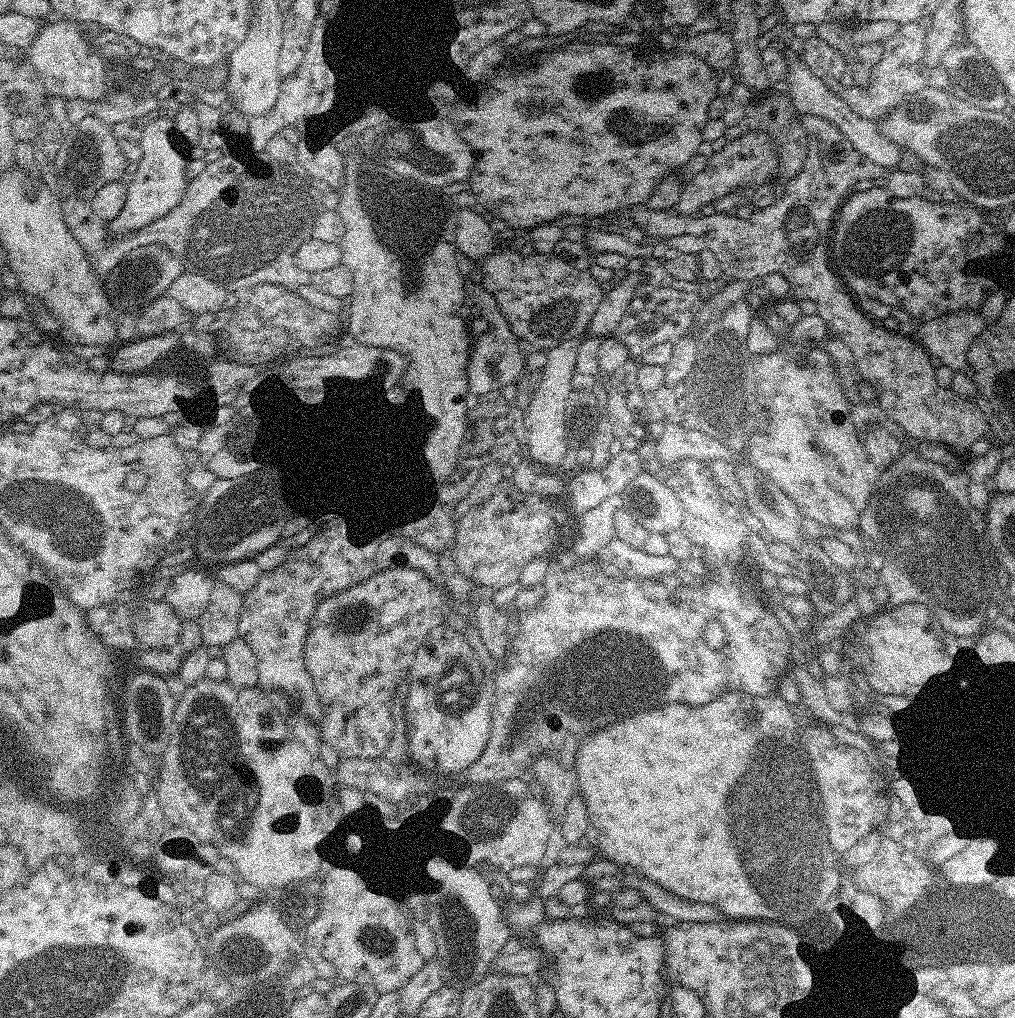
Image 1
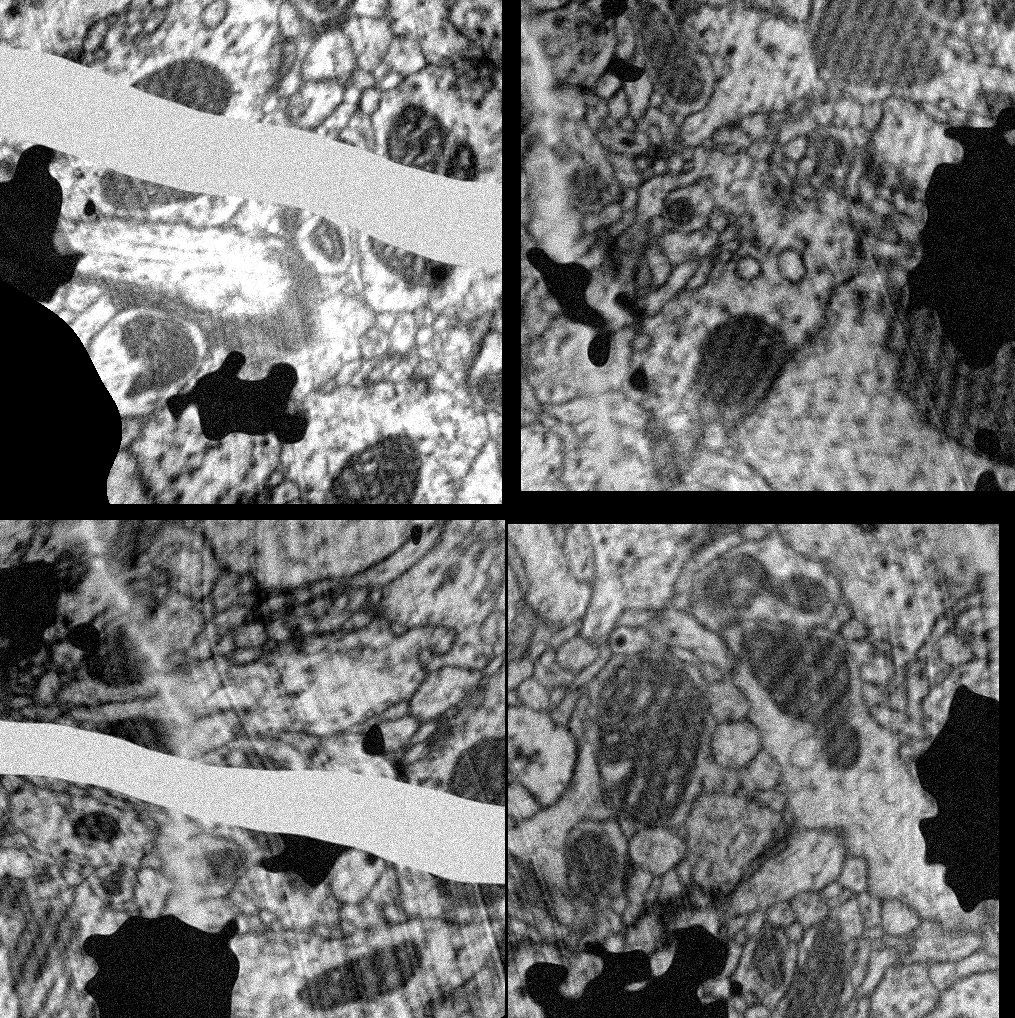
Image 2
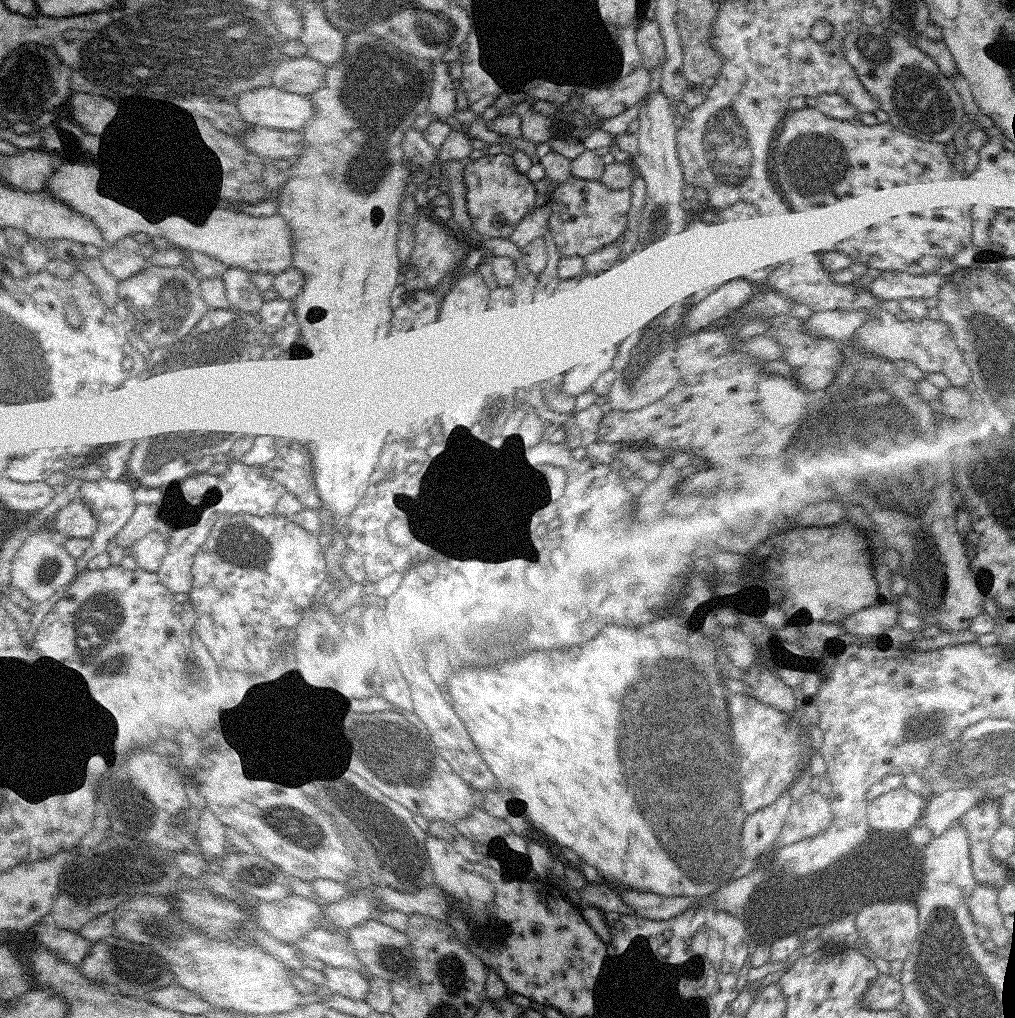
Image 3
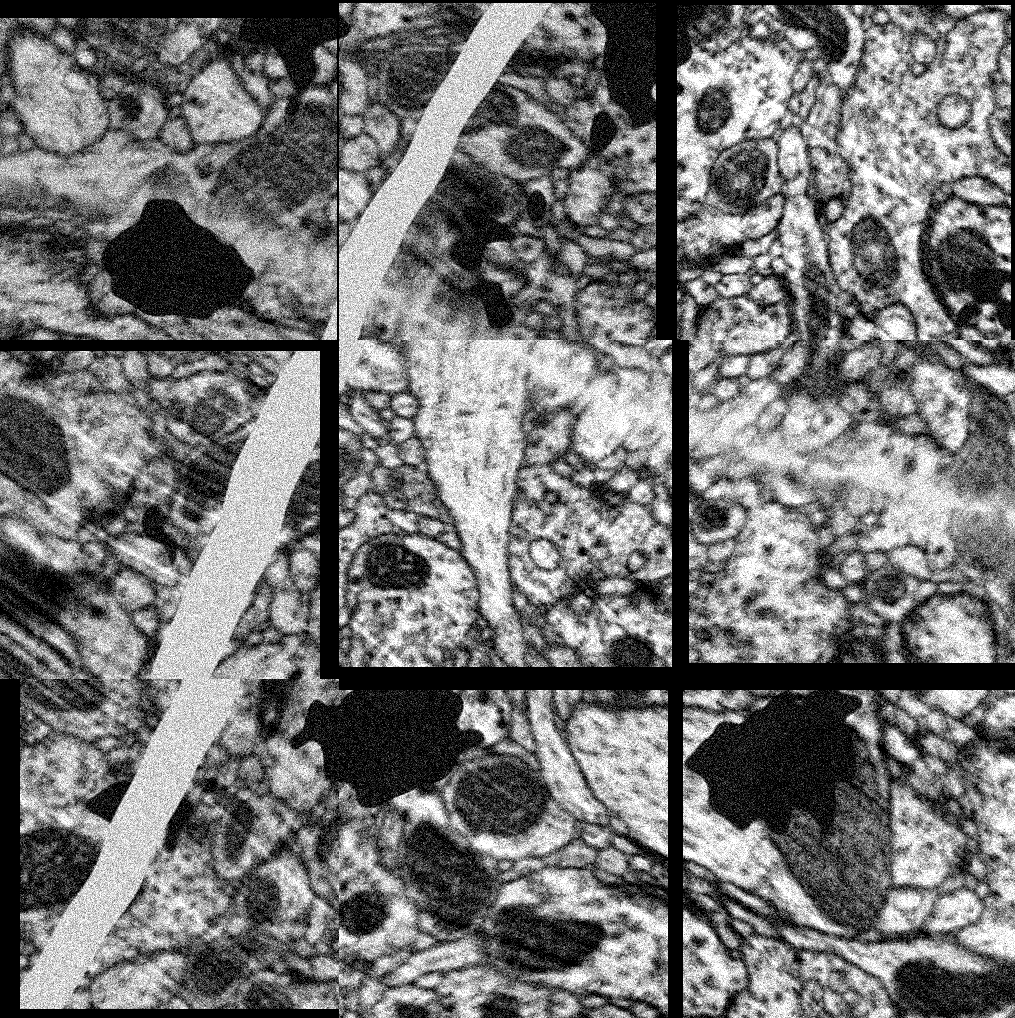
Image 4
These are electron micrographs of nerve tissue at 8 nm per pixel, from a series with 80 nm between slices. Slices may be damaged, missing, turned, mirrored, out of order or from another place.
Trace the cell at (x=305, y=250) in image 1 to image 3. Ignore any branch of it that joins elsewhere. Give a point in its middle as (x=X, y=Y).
(x=271, y=108)

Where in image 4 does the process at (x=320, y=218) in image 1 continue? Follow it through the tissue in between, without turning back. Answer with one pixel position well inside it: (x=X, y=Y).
(x=362, y=153)

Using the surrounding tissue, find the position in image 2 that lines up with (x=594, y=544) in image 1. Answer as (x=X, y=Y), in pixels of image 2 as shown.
(x=659, y=277)

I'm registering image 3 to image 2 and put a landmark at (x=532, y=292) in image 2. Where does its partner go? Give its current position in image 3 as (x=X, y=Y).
(x=407, y=441)

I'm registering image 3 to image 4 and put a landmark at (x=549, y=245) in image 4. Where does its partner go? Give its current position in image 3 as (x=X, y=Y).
(x=450, y=129)

